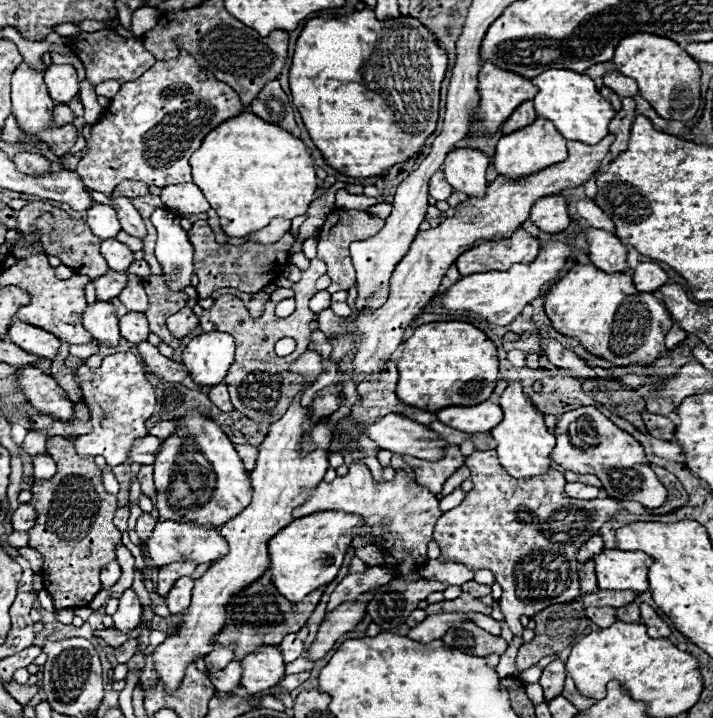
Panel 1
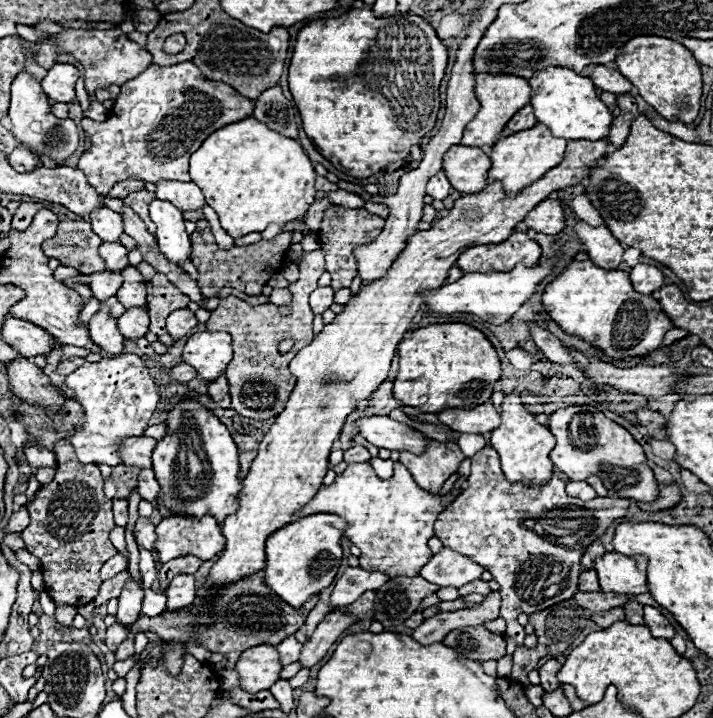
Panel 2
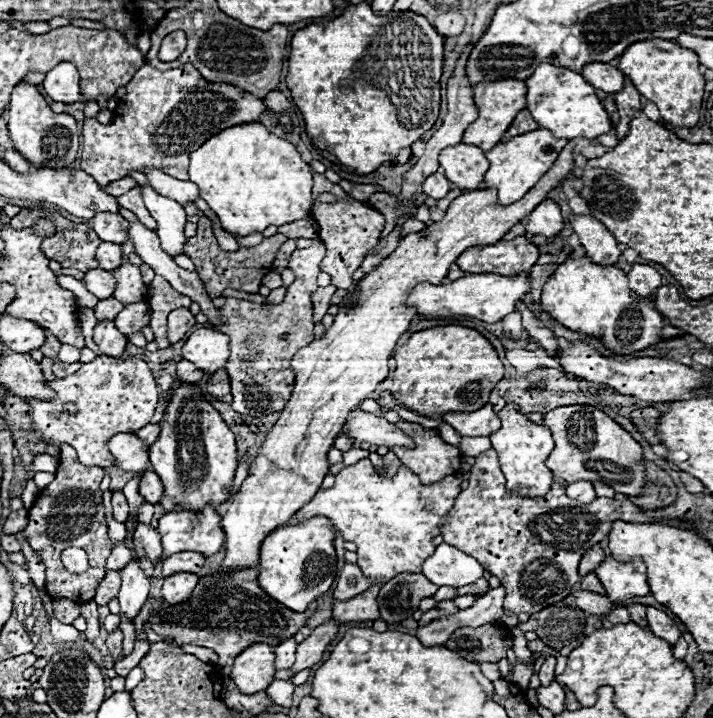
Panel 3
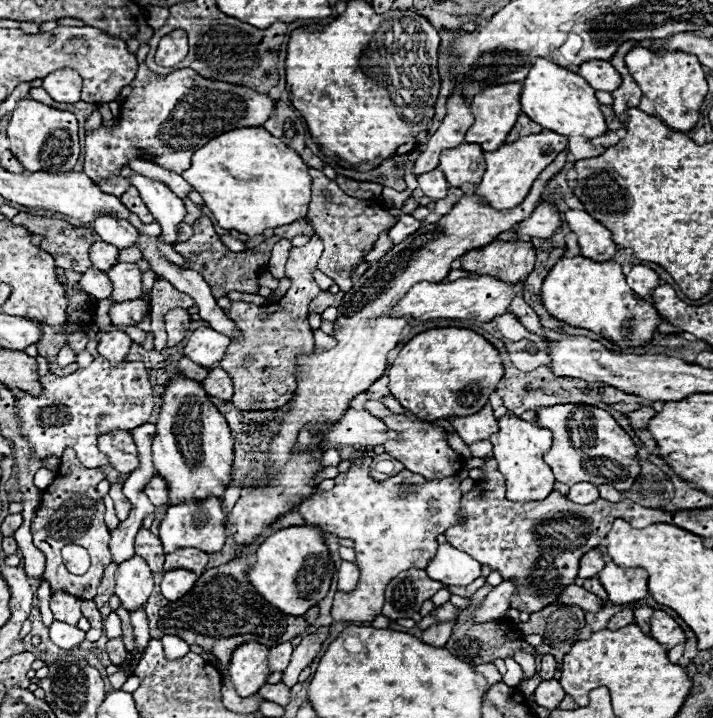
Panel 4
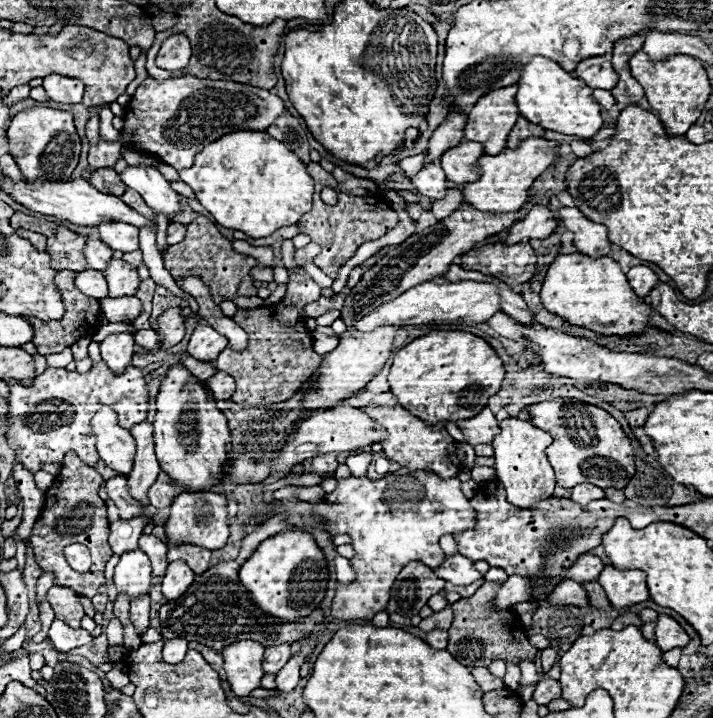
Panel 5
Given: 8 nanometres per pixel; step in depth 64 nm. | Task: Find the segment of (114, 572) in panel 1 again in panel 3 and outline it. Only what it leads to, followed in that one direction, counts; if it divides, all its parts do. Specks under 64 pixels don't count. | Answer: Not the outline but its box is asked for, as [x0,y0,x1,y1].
[106,538,132,570]

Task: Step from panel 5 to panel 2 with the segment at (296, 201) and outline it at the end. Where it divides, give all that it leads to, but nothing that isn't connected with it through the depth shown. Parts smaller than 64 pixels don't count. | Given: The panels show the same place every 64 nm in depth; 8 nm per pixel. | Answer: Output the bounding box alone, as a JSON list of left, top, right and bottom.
[190,118,314,238]

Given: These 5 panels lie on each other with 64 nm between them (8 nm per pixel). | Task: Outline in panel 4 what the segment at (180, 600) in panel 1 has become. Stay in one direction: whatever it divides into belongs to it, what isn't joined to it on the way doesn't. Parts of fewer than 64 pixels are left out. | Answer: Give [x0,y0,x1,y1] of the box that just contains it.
[160,568,198,602]

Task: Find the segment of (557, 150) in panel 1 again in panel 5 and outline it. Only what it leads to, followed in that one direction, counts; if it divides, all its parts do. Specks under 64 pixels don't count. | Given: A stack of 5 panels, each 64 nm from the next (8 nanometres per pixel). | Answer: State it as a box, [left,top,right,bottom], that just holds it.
[462,138,558,214]

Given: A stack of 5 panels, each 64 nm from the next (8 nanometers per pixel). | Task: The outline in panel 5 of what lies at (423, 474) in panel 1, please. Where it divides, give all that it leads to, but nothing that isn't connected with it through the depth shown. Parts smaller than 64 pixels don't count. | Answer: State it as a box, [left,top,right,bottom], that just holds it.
[360,404,462,480]

